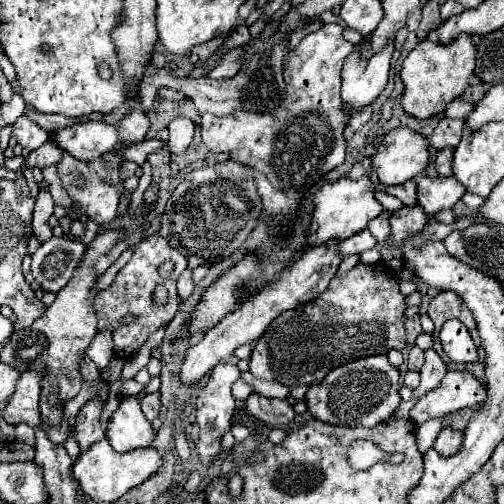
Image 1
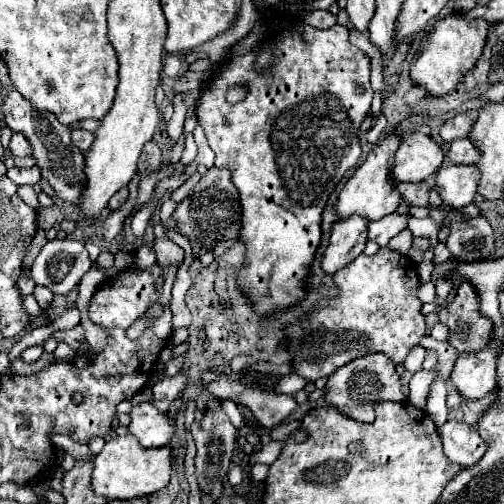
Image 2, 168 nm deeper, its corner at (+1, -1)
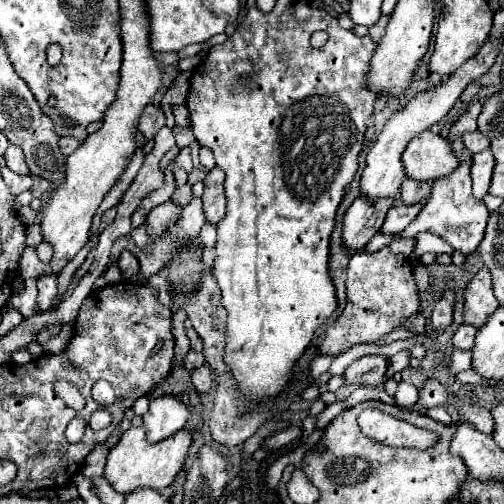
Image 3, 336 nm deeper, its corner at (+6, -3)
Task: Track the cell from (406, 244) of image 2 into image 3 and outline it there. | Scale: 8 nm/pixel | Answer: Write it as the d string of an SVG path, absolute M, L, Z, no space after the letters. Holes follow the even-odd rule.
M464 152L464 162L446 178L436 180L432 194L428 198L428 202L424 204L422 212L416 216L416 220L402 230L402 238L414 238L420 232L432 232L438 234L440 238L444 238L454 250L462 252L464 256L470 256L476 252L476 248L480 246L482 238L484 238L484 228L488 222L488 210L482 204L482 200L474 200L472 192L470 192L472 180L470 180L470 152Z

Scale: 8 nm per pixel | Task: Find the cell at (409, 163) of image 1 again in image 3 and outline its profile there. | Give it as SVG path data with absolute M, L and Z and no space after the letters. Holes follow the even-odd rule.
M430 130L410 140L402 154L402 164L404 174L418 182L444 178L458 168L458 160L450 148L450 142Z

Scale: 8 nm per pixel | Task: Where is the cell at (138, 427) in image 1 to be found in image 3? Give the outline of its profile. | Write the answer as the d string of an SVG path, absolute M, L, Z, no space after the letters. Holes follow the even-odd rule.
M160 396L150 400L150 410L142 416L142 426L146 430L148 442L154 444L184 428L188 418L188 406L184 406L176 396Z

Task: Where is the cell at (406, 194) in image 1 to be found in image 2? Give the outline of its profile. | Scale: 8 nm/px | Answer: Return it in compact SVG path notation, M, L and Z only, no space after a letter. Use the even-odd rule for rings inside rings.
M397 182L397 190L403 194L403 200L409 206L429 206L429 184L427 182L415 182L415 184L405 184Z

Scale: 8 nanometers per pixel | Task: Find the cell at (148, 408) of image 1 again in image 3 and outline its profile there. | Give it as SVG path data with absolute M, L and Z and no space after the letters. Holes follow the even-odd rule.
M188 352L188 356L184 358L184 370L186 372L192 372L194 368L200 368L204 364L204 356L200 352Z

